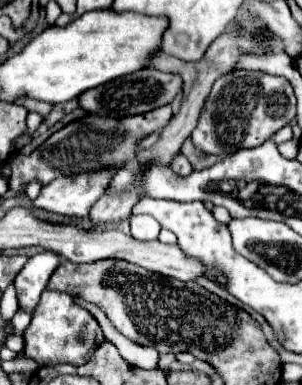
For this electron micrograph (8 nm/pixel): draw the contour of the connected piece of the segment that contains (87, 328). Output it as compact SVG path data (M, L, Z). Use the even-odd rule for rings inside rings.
M44 290L38 308L32 314L32 322L24 332L24 352L34 358L40 366L56 366L56 364L86 364L96 348L106 340L100 324L94 314L84 306L76 304L72 296L66 292Z

